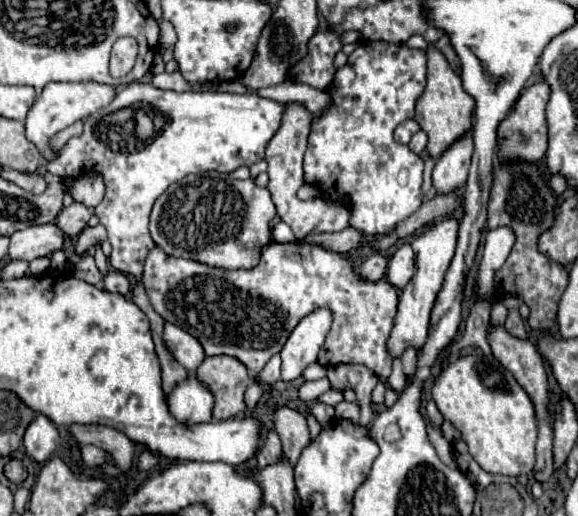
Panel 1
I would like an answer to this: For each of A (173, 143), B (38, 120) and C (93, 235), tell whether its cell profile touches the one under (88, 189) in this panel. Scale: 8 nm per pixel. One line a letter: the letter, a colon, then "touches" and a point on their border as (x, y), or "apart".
A: touches (103, 184)
B: apart
C: apart

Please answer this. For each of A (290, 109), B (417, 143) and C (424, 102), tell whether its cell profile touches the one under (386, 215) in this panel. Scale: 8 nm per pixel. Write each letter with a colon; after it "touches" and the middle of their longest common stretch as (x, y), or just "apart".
A: touches (305, 150)
B: touches (414, 152)
C: touches (425, 83)

